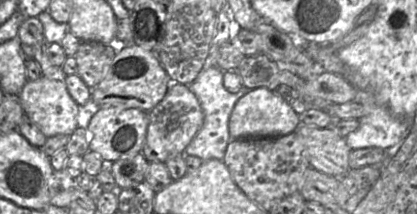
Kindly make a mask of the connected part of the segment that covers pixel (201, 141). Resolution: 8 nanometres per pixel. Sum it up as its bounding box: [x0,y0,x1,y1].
[184,66,250,161]

